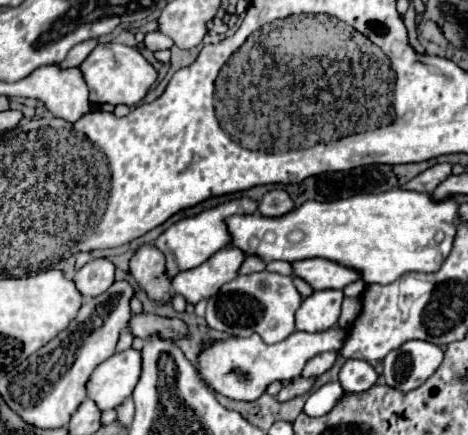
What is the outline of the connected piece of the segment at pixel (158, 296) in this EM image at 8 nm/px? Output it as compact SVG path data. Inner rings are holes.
M141 246L131 258L131 276L155 304L171 300L171 280L165 272L165 256L155 246Z

